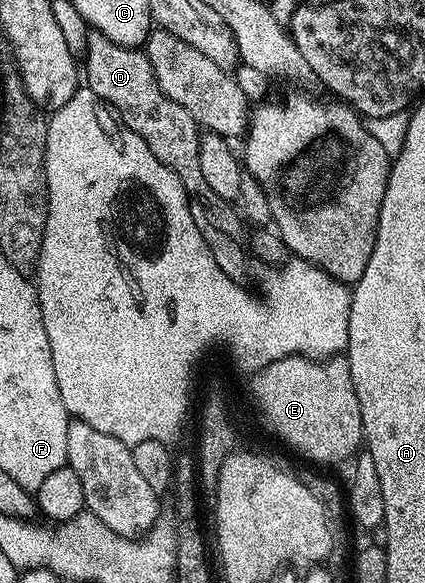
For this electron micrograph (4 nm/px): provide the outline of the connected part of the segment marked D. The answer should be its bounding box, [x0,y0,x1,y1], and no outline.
[84,33,202,177]

